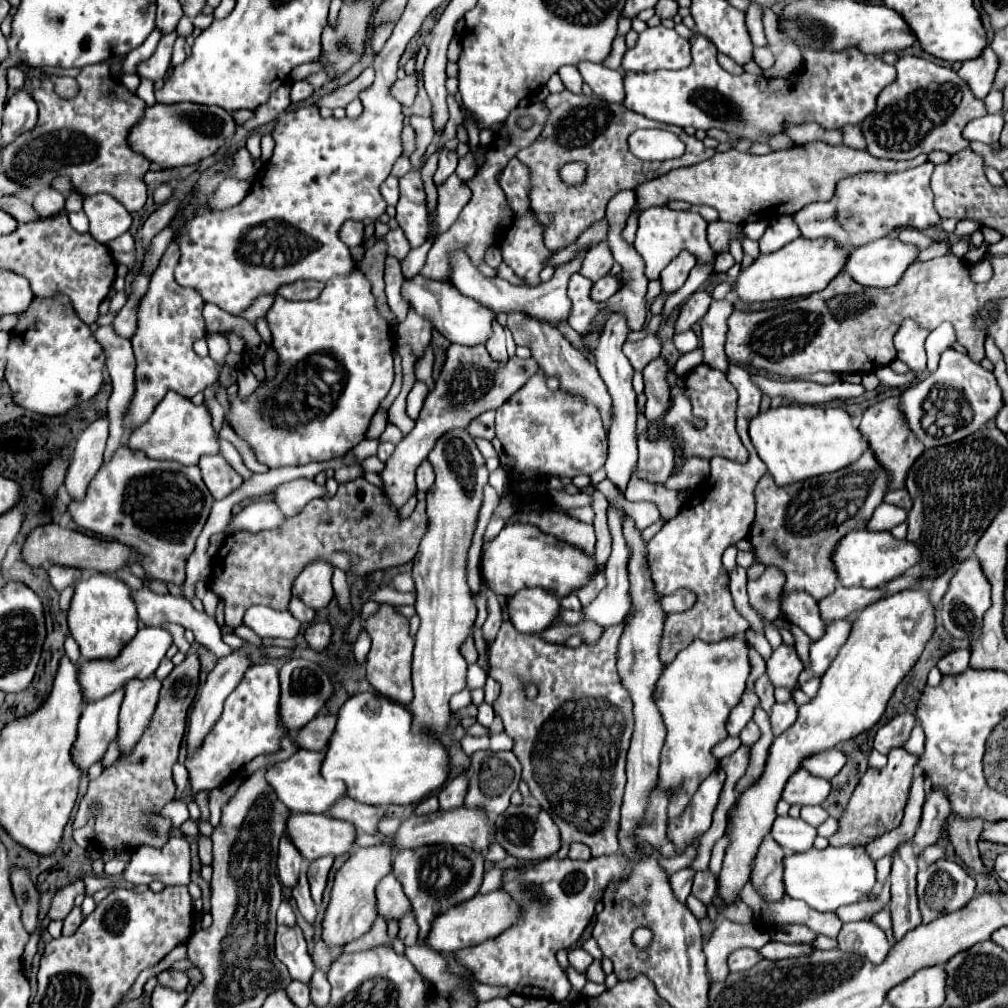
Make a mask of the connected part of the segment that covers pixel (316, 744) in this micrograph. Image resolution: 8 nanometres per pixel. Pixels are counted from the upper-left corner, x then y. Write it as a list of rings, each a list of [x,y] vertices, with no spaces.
[[[319,715],[313,721],[309,721],[299,733],[297,741],[301,749],[309,751],[323,751],[329,743],[329,737],[333,735],[333,725],[337,723],[335,715]]]

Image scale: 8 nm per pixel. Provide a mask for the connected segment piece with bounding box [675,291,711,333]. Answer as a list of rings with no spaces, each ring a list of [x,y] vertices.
[[[695,291],[689,297],[689,301],[681,307],[681,313],[679,313],[677,321],[675,321],[675,333],[689,331],[693,327],[693,323],[703,319],[709,305],[711,305],[711,295],[707,291]]]

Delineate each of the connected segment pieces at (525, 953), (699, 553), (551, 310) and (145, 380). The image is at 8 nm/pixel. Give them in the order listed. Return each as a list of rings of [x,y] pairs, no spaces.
[[[613,853],[613,857],[595,857],[591,861],[559,859],[553,855],[525,867],[507,869],[503,889],[511,893],[523,909],[519,925],[507,929],[497,939],[457,951],[457,959],[469,967],[481,983],[507,985],[513,993],[533,999],[567,999],[571,985],[565,971],[559,967],[555,953],[559,949],[569,949],[579,941],[609,881],[621,881],[625,873],[629,873],[629,865],[625,865],[621,853]]]
[[[731,365],[727,379],[739,393],[737,401],[737,433],[743,445],[749,451],[747,463],[735,463],[723,457],[711,459],[711,475],[705,483],[695,487],[693,497],[683,505],[683,509],[663,525],[663,529],[647,543],[649,547],[649,567],[653,573],[653,581],[659,593],[671,595],[679,587],[689,587],[697,593],[697,603],[693,609],[685,613],[671,613],[665,621],[665,635],[661,641],[661,661],[671,663],[673,657],[685,649],[693,639],[703,641],[721,641],[735,633],[747,631],[749,623],[737,613],[731,593],[729,593],[729,573],[725,571],[721,557],[723,551],[745,539],[749,527],[755,517],[755,497],[753,489],[761,475],[767,473],[765,463],[759,459],[747,427],[749,421],[759,413],[761,403],[761,389],[751,383],[749,371],[737,365]]]
[[[581,249],[581,253],[577,257],[573,257],[573,261],[569,261],[565,265],[557,265],[553,277],[547,283],[541,283],[537,287],[517,287],[517,285],[511,285],[509,281],[503,281],[499,277],[495,277],[495,279],[483,277],[479,273],[479,269],[469,261],[469,257],[465,253],[453,253],[451,255],[451,283],[465,297],[471,297],[481,305],[491,307],[495,313],[515,313],[517,311],[517,313],[525,313],[529,317],[543,319],[549,325],[557,327],[561,321],[567,321],[567,317],[571,313],[571,301],[567,297],[569,277],[581,269],[581,261],[585,259],[587,251],[589,249]]]
[[[171,243],[157,267],[157,271],[151,277],[149,289],[145,293],[145,297],[141,299],[141,305],[137,307],[137,333],[133,335],[131,343],[133,343],[133,351],[135,351],[135,359],[137,359],[137,367],[135,367],[135,395],[133,395],[133,405],[129,405],[129,413],[127,413],[127,421],[125,425],[141,425],[141,421],[147,421],[149,413],[153,413],[153,409],[157,407],[157,403],[163,399],[163,395],[167,391],[177,391],[183,397],[193,397],[195,393],[203,391],[207,385],[213,385],[215,379],[219,377],[219,367],[215,365],[215,361],[209,356],[199,357],[193,351],[193,343],[205,335],[205,321],[203,321],[203,305],[205,301],[201,299],[201,295],[193,289],[183,289],[181,285],[177,285],[175,277],[173,277],[173,267],[179,259],[179,251],[177,245]]]

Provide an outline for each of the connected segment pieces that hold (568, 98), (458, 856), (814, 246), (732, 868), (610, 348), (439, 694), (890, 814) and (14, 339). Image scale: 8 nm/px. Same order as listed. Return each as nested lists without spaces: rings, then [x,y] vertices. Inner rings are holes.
[[[563,91],[563,93],[549,95],[545,103],[551,111],[545,129],[531,147],[517,153],[517,159],[529,169],[531,209],[539,215],[539,221],[545,225],[545,245],[551,251],[569,247],[573,241],[577,241],[581,231],[601,221],[605,217],[607,201],[615,193],[625,189],[635,191],[637,185],[643,185],[645,181],[669,173],[671,169],[689,167],[715,155],[715,149],[707,149],[699,139],[687,135],[681,127],[651,121],[639,113],[633,113],[631,109],[625,109],[623,105],[601,101],[595,95],[587,97],[587,95],[575,95],[571,91]],[[643,127],[673,131],[687,145],[685,155],[663,163],[649,163],[637,159],[627,149],[627,137],[629,133]],[[571,161],[583,161],[587,165],[585,179],[577,185],[567,185],[559,177],[559,169]]]
[[[429,845],[399,851],[395,855],[393,875],[399,879],[405,895],[413,905],[415,921],[419,925],[419,945],[425,945],[425,939],[429,937],[429,929],[437,915],[479,893],[483,881],[483,865],[483,855],[465,845]]]
[[[797,237],[789,245],[781,247],[775,253],[759,255],[755,263],[741,271],[735,281],[735,291],[741,301],[769,301],[769,299],[787,299],[787,297],[805,297],[815,291],[823,291],[833,277],[837,277],[845,261],[849,257],[849,249],[837,245],[831,237],[829,239],[803,239]]]
[[[925,589],[899,591],[859,613],[847,643],[839,649],[839,655],[821,677],[817,697],[811,703],[801,705],[795,725],[775,737],[761,779],[753,787],[749,787],[731,807],[727,823],[731,845],[725,853],[717,891],[723,901],[731,903],[739,899],[741,885],[749,881],[753,857],[757,855],[765,833],[769,835],[771,825],[777,817],[775,805],[781,799],[785,781],[799,769],[805,757],[835,747],[839,741],[855,737],[863,731],[869,731],[881,719],[893,689],[911,671],[911,667],[923,653],[927,641],[933,637],[935,625],[937,609],[929,601],[929,591]]]
[[[613,313],[613,317],[609,317],[605,331],[601,335],[601,341],[595,349],[595,365],[599,369],[601,379],[605,381],[607,389],[609,389],[611,399],[613,399],[613,421],[611,421],[611,429],[609,429],[609,457],[607,457],[607,463],[605,463],[605,471],[607,471],[607,477],[619,489],[627,487],[631,473],[635,469],[635,463],[637,463],[637,439],[635,439],[637,403],[635,403],[635,391],[633,391],[633,385],[631,385],[635,369],[631,367],[629,359],[621,351],[621,345],[627,341],[629,333],[631,331],[629,331],[625,317],[621,317],[621,313]]]
[[[451,429],[449,433],[443,433],[427,459],[433,465],[435,483],[427,491],[429,529],[413,561],[413,581],[417,589],[415,609],[421,619],[421,627],[415,637],[415,697],[409,709],[415,717],[417,731],[431,731],[443,737],[451,715],[449,699],[457,691],[465,689],[467,663],[459,653],[459,645],[471,633],[471,625],[477,617],[475,601],[465,579],[465,561],[489,471],[473,437],[465,429]]]
[[[899,747],[899,749],[891,749],[889,763],[883,769],[867,769],[857,789],[853,791],[851,801],[845,807],[845,813],[839,817],[839,829],[829,839],[829,843],[831,845],[847,845],[847,843],[867,845],[879,839],[883,833],[899,827],[907,797],[909,797],[911,775],[913,775],[915,763],[917,763],[917,757]]]
[[[35,297],[11,331],[5,381],[19,407],[57,417],[97,395],[103,385],[105,361],[107,357],[105,351],[101,351],[101,343],[93,337],[89,325],[73,313],[67,297],[53,297],[53,301]]]

